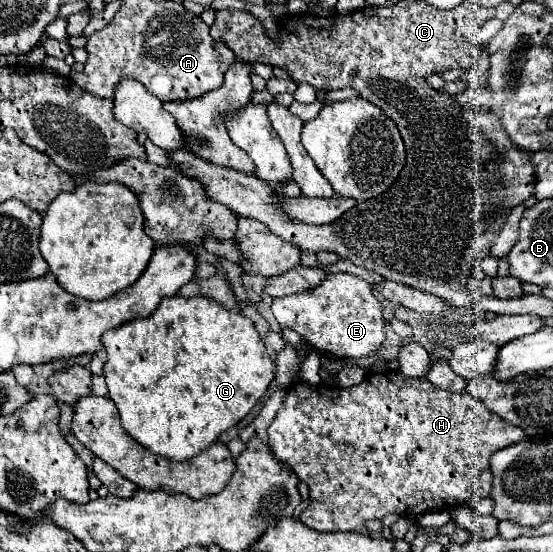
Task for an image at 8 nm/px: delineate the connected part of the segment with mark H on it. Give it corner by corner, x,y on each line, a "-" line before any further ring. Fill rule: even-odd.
378,371
378,373
368,373
360,385
354,385
348,389
342,389
338,385
324,385
324,383
320,383
320,385
310,385
304,381
292,383
292,387
288,387
288,391
282,399
282,409
278,409
274,421
268,427
268,437
270,437
268,445
272,447
272,451
294,469
294,473
298,475
300,481
304,481
310,487
310,505
302,511
300,521
314,531
358,531
364,527
364,521
382,519
384,515
390,515
390,513
396,513
402,517
418,517
418,515
434,511
434,509
436,511
454,509
454,507
470,503
474,499
488,497
490,485
492,485
490,455
508,447
508,445
522,441
524,431
520,427
514,427
508,421
500,419
496,413
488,411
484,407
484,403
472,399
466,391
456,395
456,393
448,393
448,391
440,391
438,387
432,387
432,383
428,383
428,379
410,379
410,377
402,375
400,371

